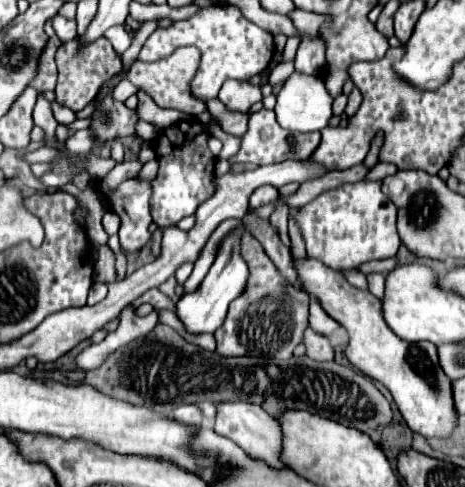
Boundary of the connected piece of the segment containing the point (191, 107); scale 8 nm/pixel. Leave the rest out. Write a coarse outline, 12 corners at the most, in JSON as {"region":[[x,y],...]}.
{"region":[[177,48],[127,72],[157,106],[198,117],[207,105],[191,94],[197,48]]}

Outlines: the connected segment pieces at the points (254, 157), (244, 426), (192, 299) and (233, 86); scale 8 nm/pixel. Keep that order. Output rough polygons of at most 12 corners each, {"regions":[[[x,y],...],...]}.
{"regions":[[[273,110],[249,114],[231,164],[307,160],[319,132],[287,132]],[[215,402],[215,432],[273,468],[281,428],[259,404]],[[245,226],[225,236],[211,270],[175,314],[189,334],[215,332],[245,290]],[[227,80],[219,100],[231,112],[249,112],[261,88]]]}

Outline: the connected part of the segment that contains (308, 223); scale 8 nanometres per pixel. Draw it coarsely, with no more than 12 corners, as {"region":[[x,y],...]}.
{"region":[[381,182],[299,210],[307,256],[333,270],[391,258],[397,208]]}

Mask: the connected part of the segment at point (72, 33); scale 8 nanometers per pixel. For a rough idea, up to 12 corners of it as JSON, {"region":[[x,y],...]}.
{"region":[[53,16],[53,30],[61,44],[77,38],[75,20]]}

